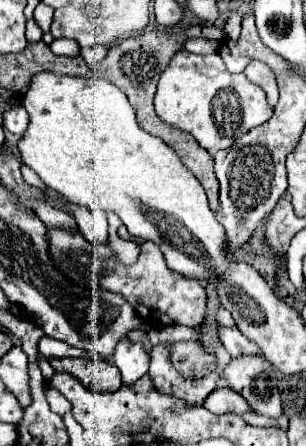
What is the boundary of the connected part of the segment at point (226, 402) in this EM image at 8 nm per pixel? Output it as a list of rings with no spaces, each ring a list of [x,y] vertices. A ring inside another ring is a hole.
[[[220,387],[214,389],[208,399],[204,401],[204,407],[216,415],[222,413],[248,413],[252,409],[248,409],[248,403],[244,401],[244,397],[228,387]]]

